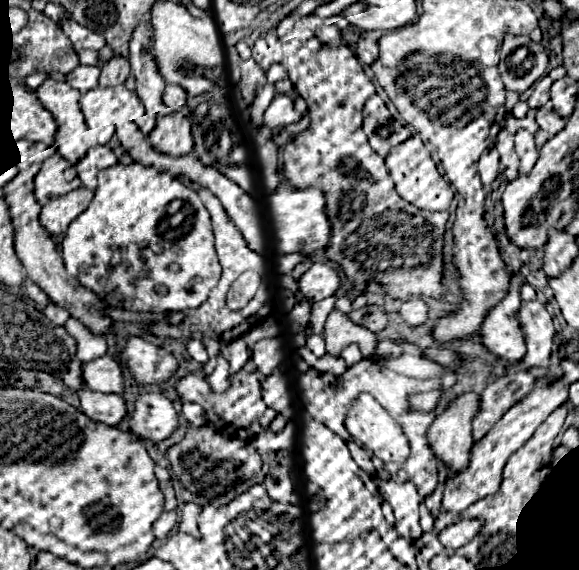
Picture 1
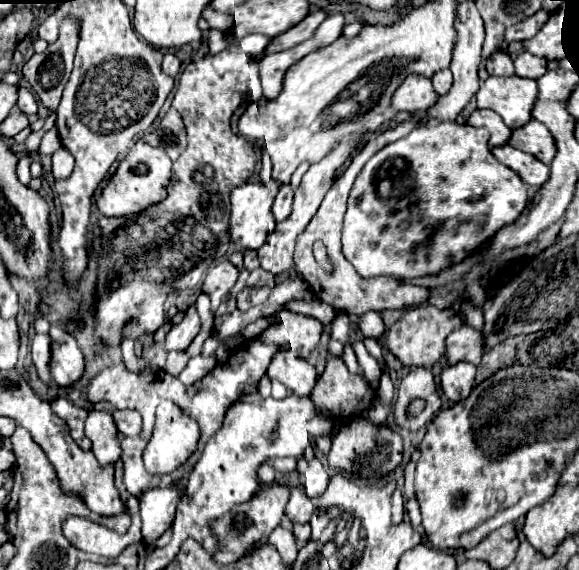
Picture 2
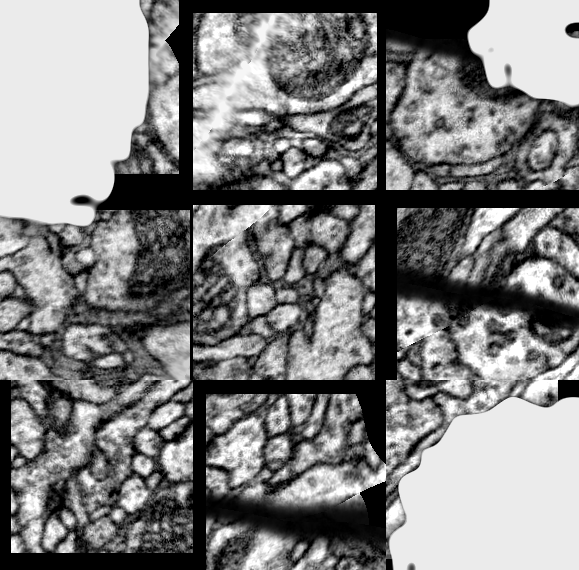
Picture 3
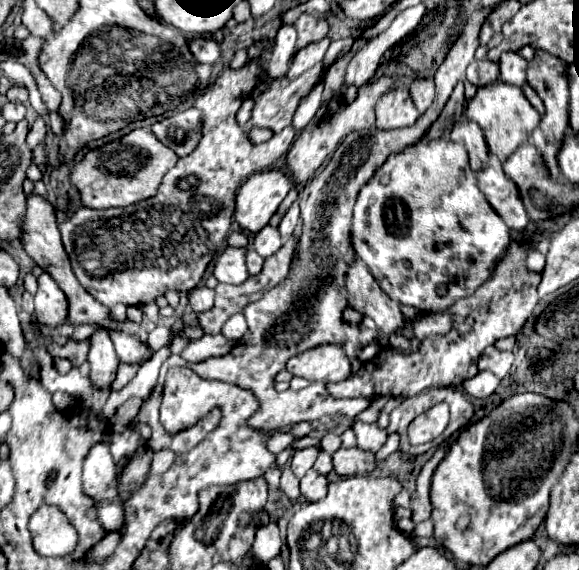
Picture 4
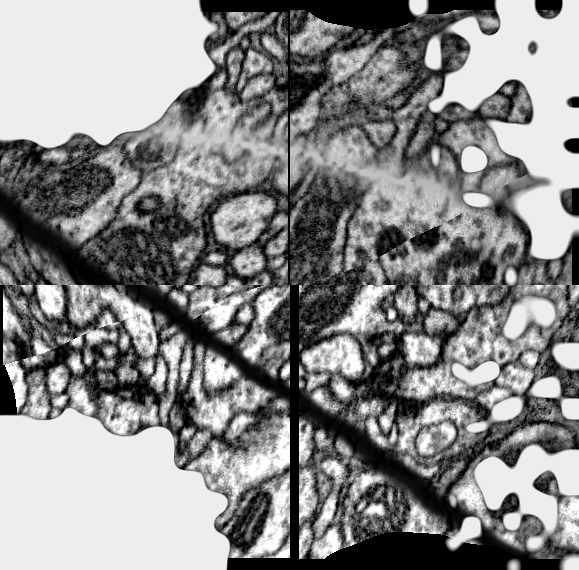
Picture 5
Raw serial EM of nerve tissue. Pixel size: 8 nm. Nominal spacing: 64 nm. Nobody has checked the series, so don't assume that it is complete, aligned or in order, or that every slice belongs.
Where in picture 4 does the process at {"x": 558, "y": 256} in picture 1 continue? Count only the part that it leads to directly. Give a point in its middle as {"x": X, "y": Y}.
{"x": 5, "y": 269}

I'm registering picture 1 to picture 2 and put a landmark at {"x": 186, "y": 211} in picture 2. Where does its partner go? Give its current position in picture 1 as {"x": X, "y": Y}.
{"x": 377, "y": 210}

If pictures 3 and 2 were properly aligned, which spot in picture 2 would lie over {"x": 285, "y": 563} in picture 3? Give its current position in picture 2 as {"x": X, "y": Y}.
{"x": 336, "y": 50}

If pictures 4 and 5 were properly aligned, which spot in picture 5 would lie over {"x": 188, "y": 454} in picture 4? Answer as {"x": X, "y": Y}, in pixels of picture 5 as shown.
{"x": 224, "y": 438}

